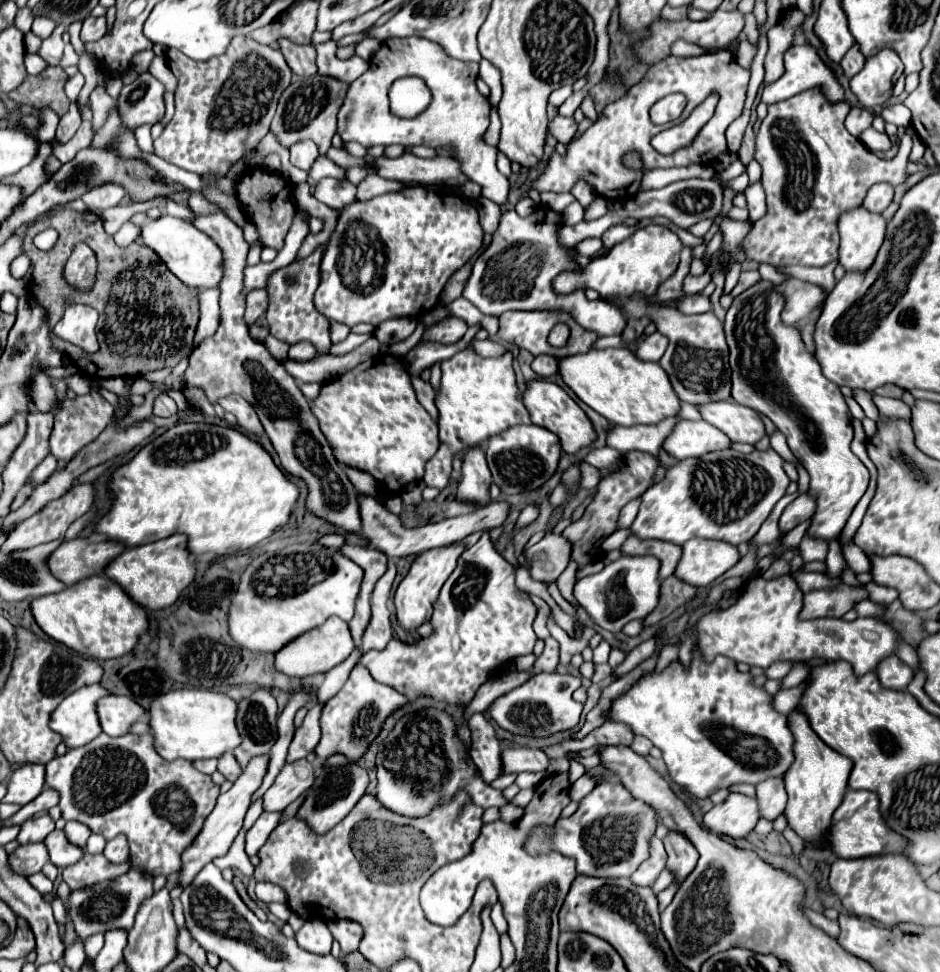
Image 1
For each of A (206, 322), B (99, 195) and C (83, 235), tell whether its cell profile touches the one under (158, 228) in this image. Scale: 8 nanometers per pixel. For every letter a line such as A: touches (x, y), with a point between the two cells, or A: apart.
A: touches (208, 288)
B: apart
C: touches (167, 266)

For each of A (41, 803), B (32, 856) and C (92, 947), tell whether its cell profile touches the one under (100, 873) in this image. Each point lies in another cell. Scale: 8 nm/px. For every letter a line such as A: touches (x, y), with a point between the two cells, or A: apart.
A: apart
B: apart
C: apart

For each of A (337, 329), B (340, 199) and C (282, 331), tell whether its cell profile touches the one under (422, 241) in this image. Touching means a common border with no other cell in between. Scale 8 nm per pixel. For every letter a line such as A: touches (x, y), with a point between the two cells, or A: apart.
A: touches (341, 323)
B: touches (349, 204)
C: touches (317, 288)

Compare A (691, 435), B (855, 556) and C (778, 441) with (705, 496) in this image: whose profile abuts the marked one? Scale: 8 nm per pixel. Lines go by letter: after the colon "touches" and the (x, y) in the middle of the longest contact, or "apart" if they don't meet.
A: touches (703, 453)
B: apart
C: touches (778, 454)

